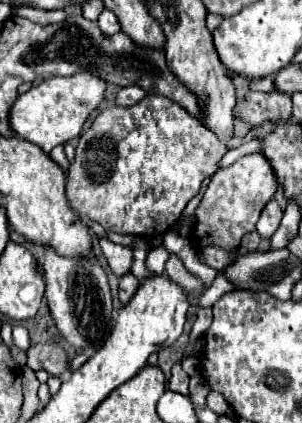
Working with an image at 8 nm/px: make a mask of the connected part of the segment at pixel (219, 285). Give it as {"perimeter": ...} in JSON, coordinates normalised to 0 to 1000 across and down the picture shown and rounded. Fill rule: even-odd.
{"perimeter":[[[722,641],[722,650],[715,650],[715,660],[709,660],[709,669],[675,688],[675,697],[662,702],[662,721],[669,726],[702,726],[735,697],[748,697],[755,688],[781,688],[781,678],[775,678],[775,669],[748,655],[748,650],[735,650],[735,641]]]}

